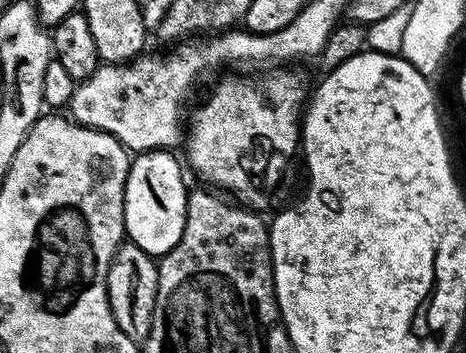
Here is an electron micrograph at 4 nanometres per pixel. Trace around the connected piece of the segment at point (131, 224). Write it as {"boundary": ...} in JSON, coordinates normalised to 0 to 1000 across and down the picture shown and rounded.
{"boundary":[[[361,425],[298,433],[275,467],[275,501],[266,518],[266,654],[281,688],[328,731],[354,725],[391,674],[403,592],[406,524],[395,524],[397,479]]]}

